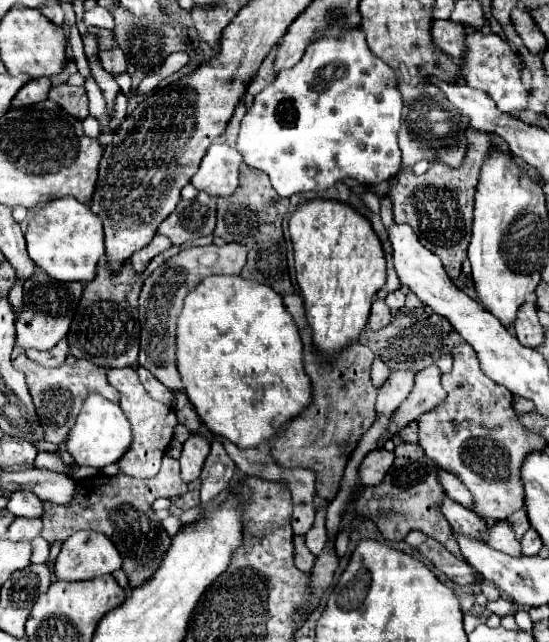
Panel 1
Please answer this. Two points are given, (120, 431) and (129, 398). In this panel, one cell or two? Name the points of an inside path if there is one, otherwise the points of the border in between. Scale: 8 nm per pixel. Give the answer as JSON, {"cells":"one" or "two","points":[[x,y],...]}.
{"cells":"two","points":[[117,463],[128,452],[133,441],[132,426],[119,404]]}

